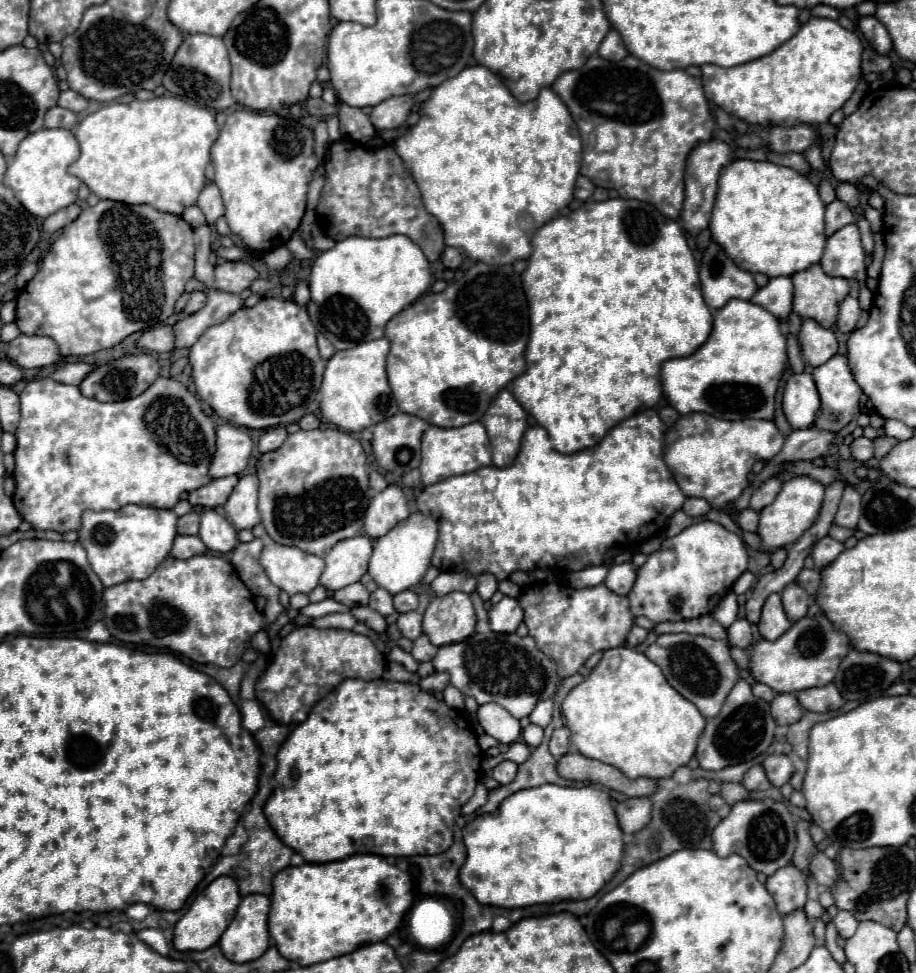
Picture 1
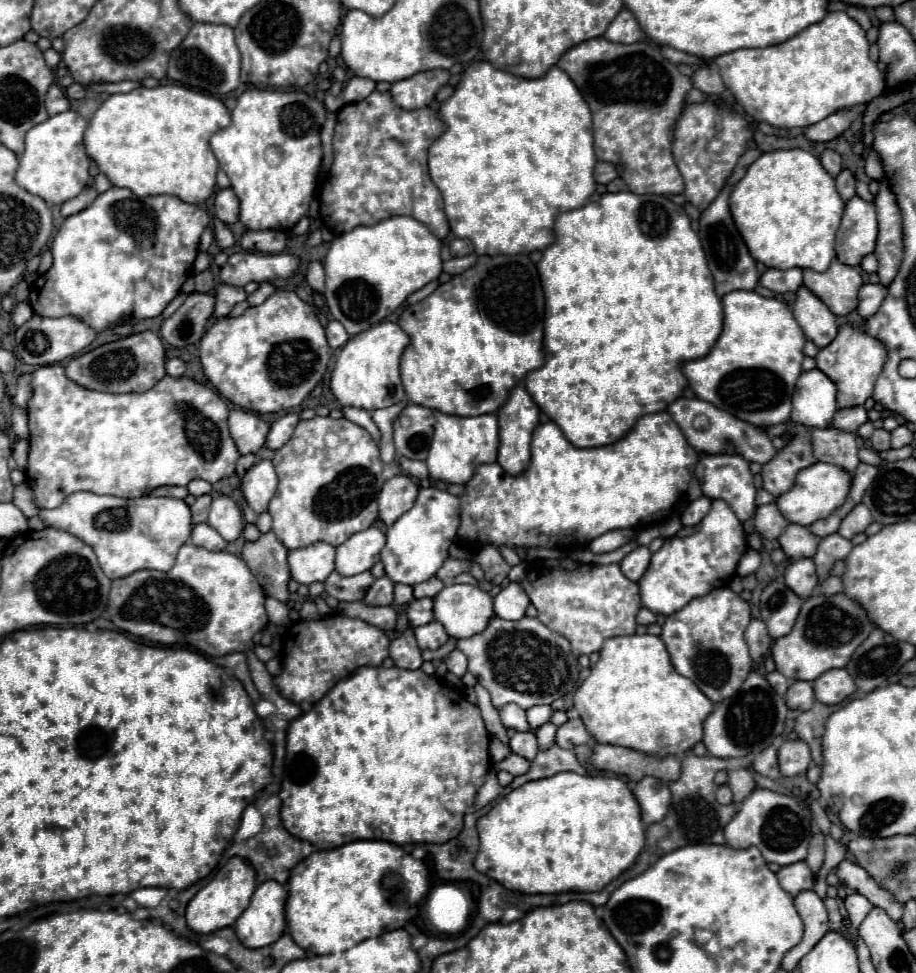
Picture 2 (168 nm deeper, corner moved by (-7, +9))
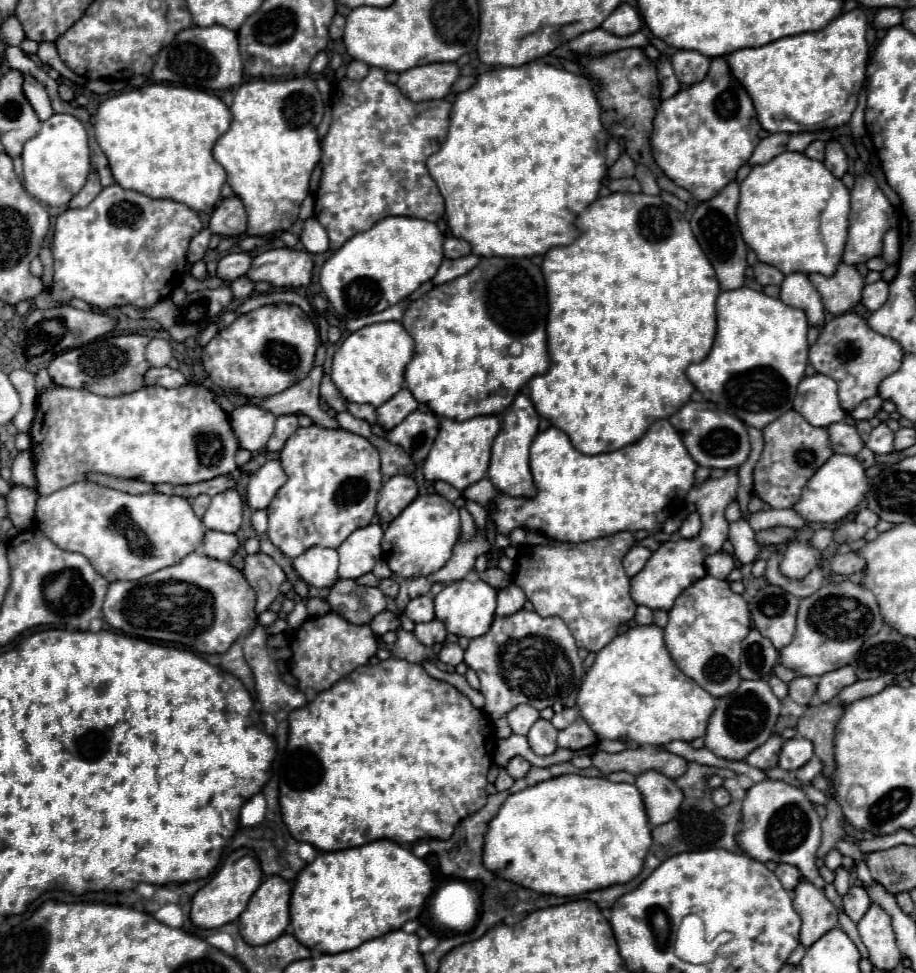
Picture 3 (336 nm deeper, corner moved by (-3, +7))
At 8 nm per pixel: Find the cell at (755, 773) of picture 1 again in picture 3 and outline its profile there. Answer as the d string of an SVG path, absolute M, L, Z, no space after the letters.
M771 735L771 737L767 739L767 743L763 743L761 747L757 747L745 761L747 761L751 767L757 767L757 769L761 769L761 771L773 769L773 767L777 767L777 757L779 757L781 745L783 745L783 737Z

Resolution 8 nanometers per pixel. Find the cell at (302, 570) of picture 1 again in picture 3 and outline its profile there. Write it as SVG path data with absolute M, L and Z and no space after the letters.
M311 547L293 559L297 575L311 587L331 587L339 579L337 565L337 551L329 547Z

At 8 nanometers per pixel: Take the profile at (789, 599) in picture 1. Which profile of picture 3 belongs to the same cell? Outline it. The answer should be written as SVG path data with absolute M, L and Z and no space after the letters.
M791 541L787 545L779 571L787 579L803 579L817 565L817 559L819 559L819 551L813 549L809 543Z

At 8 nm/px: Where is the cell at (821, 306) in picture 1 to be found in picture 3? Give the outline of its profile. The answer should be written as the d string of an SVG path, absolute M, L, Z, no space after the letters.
M839 263L837 273L833 277L811 273L809 281L815 285L815 289L819 289L823 307L831 315L851 311L861 301L861 291L865 287L865 281L859 271L845 263Z

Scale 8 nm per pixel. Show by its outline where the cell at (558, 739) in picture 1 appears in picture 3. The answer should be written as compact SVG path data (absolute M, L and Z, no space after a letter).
M583 719L573 721L567 729L559 731L559 737L557 737L559 747L571 749L571 751L579 751L579 749L591 747L591 745L595 745L597 741L599 741L597 735L589 729L589 725L587 725Z

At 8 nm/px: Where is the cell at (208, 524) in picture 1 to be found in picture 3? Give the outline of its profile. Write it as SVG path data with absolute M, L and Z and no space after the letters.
M227 489L211 499L203 515L203 525L221 533L237 533L243 521L243 501L235 489Z

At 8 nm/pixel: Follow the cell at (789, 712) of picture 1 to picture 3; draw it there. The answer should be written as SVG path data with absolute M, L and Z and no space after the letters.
M795 677L789 683L789 699L799 705L809 705L815 695L815 679L811 677Z

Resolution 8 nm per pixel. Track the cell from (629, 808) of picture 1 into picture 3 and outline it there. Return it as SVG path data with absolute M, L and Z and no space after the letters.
M645 771L637 777L635 787L643 795L645 811L653 827L663 825L675 817L675 811L683 801L683 793L673 783L673 779L657 771Z

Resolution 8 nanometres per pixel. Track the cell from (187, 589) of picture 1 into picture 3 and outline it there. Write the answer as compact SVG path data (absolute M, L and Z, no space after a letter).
M197 551L143 579L111 583L103 603L103 617L113 629L127 635L179 643L211 655L225 653L257 625L255 591L243 573L227 561L215 561Z

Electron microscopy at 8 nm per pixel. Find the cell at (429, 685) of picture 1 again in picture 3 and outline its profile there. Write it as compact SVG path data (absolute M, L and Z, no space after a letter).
M445 643L437 657L439 657L439 661L443 661L447 665L457 667L463 661L463 649L457 643Z

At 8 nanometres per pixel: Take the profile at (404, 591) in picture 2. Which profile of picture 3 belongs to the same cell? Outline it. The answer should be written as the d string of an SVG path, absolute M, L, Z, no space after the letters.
M395 577L383 579L379 587L381 587L381 591L383 591L387 597L391 597L391 599L395 599L395 597L397 597L397 593L399 593L399 581L397 581Z

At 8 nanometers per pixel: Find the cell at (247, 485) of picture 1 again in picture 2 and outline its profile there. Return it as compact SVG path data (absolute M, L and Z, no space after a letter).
M263 459L259 463L255 463L243 477L243 495L249 503L249 507L255 513L263 513L267 511L267 505L271 501L271 497L275 495L279 477L275 473L273 461Z

